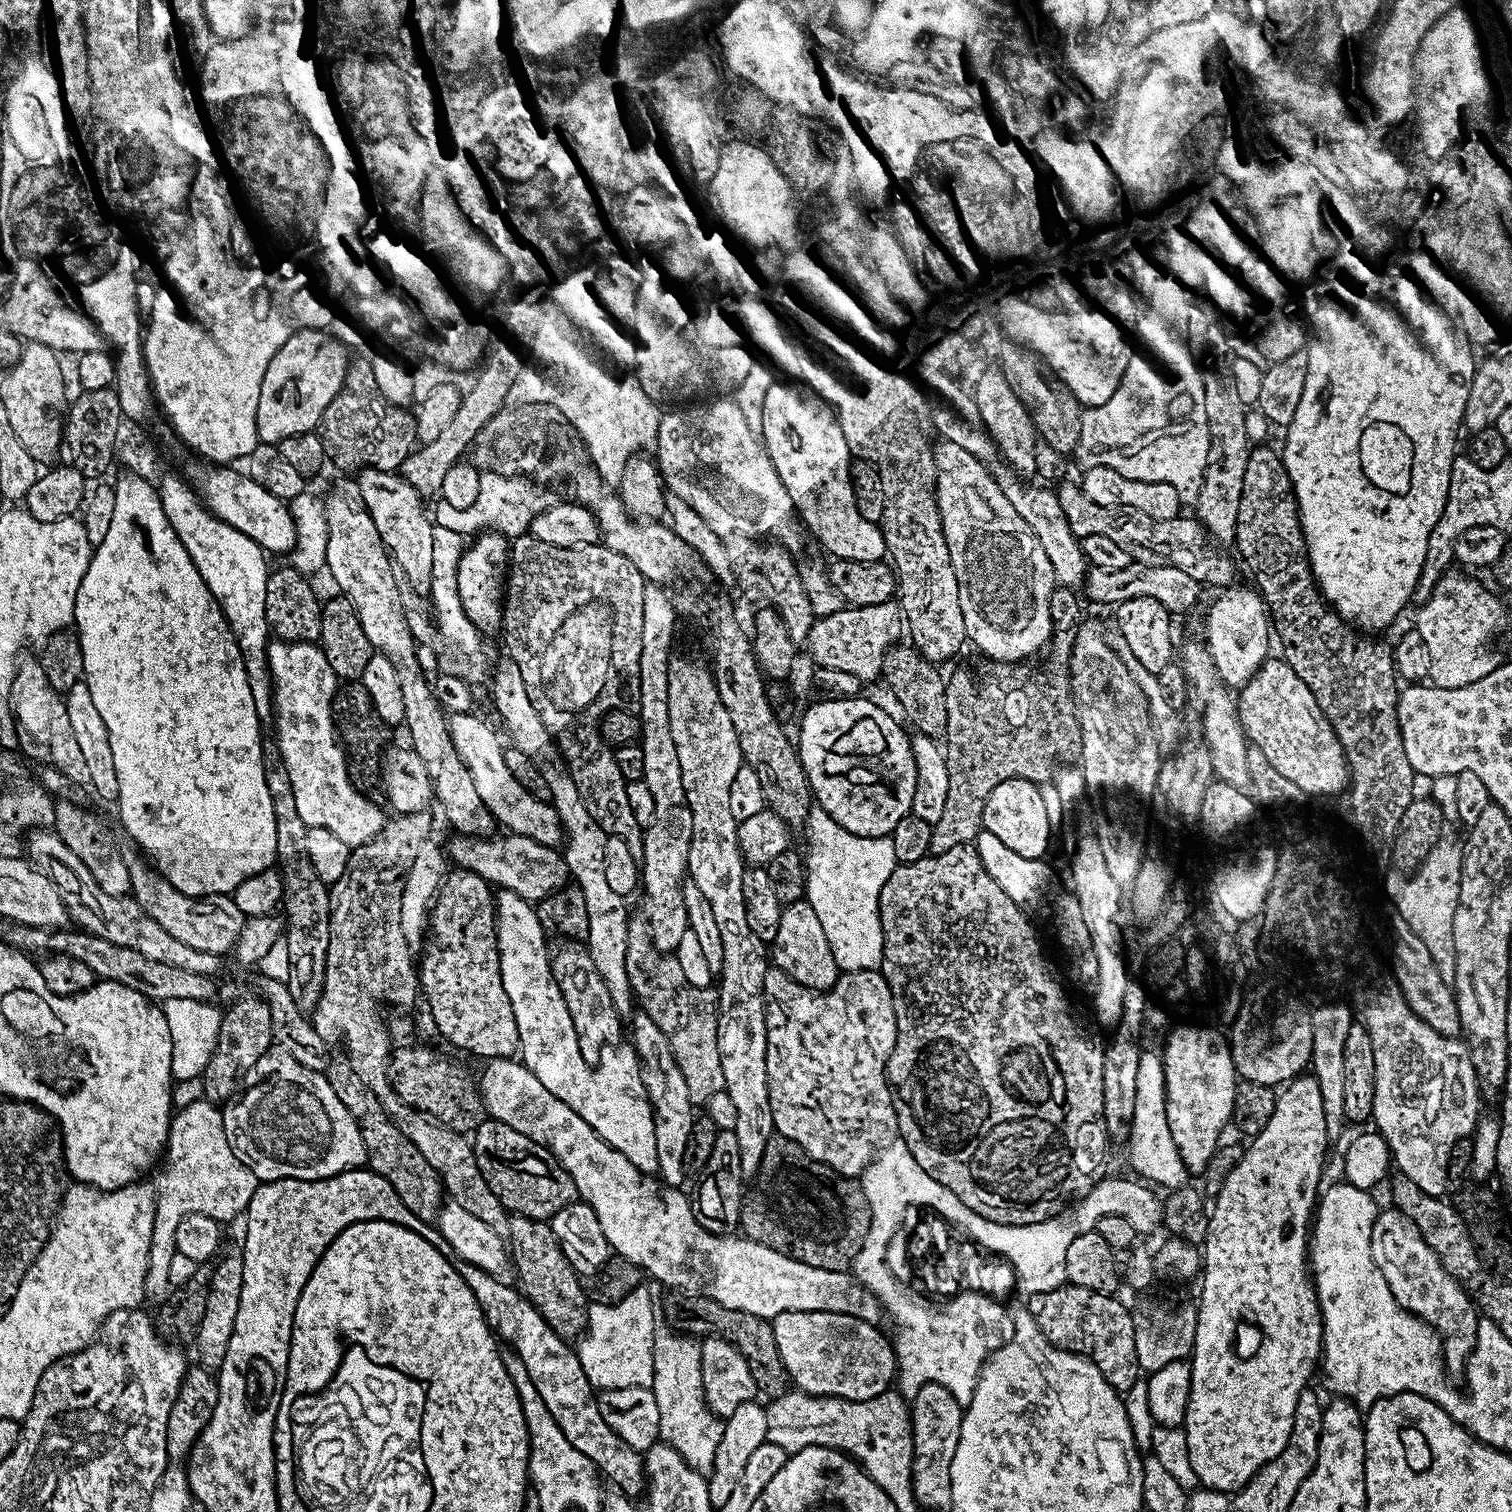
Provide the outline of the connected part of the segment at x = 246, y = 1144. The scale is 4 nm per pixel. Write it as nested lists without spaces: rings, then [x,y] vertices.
[[[279,1046],[269,1048],[262,1058],[258,1058],[258,1062],[254,1062],[251,1070],[244,1073],[238,1095],[225,1103],[222,1111],[222,1123],[230,1146],[257,1181],[325,1180],[354,1168],[365,1167],[368,1155],[358,1122],[350,1110],[338,1102],[338,1094],[334,1094],[327,1075],[302,1066]]]

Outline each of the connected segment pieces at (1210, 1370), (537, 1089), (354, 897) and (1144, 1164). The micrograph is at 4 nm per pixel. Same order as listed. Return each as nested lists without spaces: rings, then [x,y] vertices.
[[[1301,1074],[1291,1081],[1276,1097],[1276,1109],[1274,1114],[1270,1118],[1270,1122],[1260,1133],[1255,1136],[1251,1141],[1251,1146],[1245,1151],[1243,1158],[1234,1166],[1234,1170],[1225,1180],[1224,1189],[1221,1193],[1216,1196],[1214,1203],[1210,1208],[1209,1215],[1209,1232],[1206,1234],[1206,1240],[1202,1247],[1202,1279],[1204,1278],[1204,1285],[1200,1288],[1200,1302],[1198,1301],[1198,1307],[1196,1309],[1197,1314],[1197,1332],[1196,1341],[1193,1344],[1193,1350],[1190,1355],[1190,1363],[1192,1365],[1192,1389],[1190,1390],[1190,1402],[1188,1403],[1188,1409],[1186,1410],[1186,1418],[1183,1422],[1183,1430],[1186,1434],[1186,1446],[1190,1446],[1190,1462],[1194,1465],[1194,1474],[1198,1474],[1201,1485],[1205,1489],[1213,1492],[1227,1492],[1229,1494],[1235,1494],[1240,1489],[1247,1486],[1253,1478],[1258,1474],[1258,1470],[1263,1464],[1269,1464],[1274,1458],[1278,1458],[1278,1454],[1282,1454],[1282,1450],[1288,1445],[1288,1439],[1292,1433],[1292,1423],[1294,1422],[1294,1414],[1296,1413],[1296,1407],[1298,1406],[1298,1398],[1303,1394],[1304,1391],[1309,1387],[1308,1379],[1312,1376],[1312,1371],[1317,1371],[1318,1365],[1322,1360],[1322,1345],[1324,1343],[1324,1320],[1320,1317],[1320,1301],[1316,1295],[1316,1289],[1314,1287],[1313,1277],[1310,1275],[1310,1225],[1314,1220],[1314,1213],[1318,1207],[1318,1197],[1322,1192],[1322,1183],[1320,1184],[1320,1175],[1323,1177],[1326,1172],[1326,1157],[1329,1155],[1328,1143],[1330,1143],[1330,1137],[1326,1130],[1326,1110],[1322,1106],[1322,1090],[1318,1088],[1318,1082],[1316,1077],[1311,1074]]]
[[[492,1058],[487,1061],[484,1073],[478,1076],[478,1091],[483,1111],[493,1120],[514,1126],[518,1134],[526,1134],[534,1142],[550,1149],[552,1157],[567,1170],[574,1182],[579,1199],[592,1207],[602,1222],[602,1234],[606,1234],[609,1249],[615,1255],[626,1258],[639,1266],[641,1273],[653,1276],[668,1288],[677,1288],[680,1294],[705,1296],[730,1310],[742,1310],[758,1318],[771,1321],[776,1316],[789,1312],[833,1312],[847,1314],[862,1322],[874,1325],[881,1323],[882,1309],[880,1300],[870,1289],[854,1279],[851,1271],[822,1270],[818,1266],[806,1266],[770,1246],[757,1240],[750,1240],[743,1234],[721,1234],[711,1232],[700,1225],[693,1201],[683,1196],[680,1188],[661,1187],[656,1189],[657,1181],[649,1178],[639,1168],[635,1168],[614,1146],[610,1146],[596,1133],[562,1098],[554,1098],[538,1078],[516,1058]]]
[[[413,802],[405,806],[392,806],[388,813],[381,818],[380,824],[376,825],[368,834],[361,833],[351,843],[348,849],[348,858],[344,861],[344,871],[339,877],[340,888],[333,887],[330,892],[330,940],[327,943],[327,951],[323,963],[325,971],[325,982],[322,986],[320,1004],[310,1013],[312,1026],[318,1036],[322,1038],[327,1046],[343,1036],[346,1044],[344,1049],[351,1066],[356,1073],[374,1090],[378,1102],[382,1102],[382,1108],[386,1114],[418,1146],[418,1151],[422,1153],[422,1158],[434,1166],[434,1170],[444,1182],[444,1190],[447,1199],[453,1204],[462,1206],[474,1214],[474,1218],[479,1218],[481,1222],[486,1222],[494,1234],[508,1237],[510,1234],[510,1222],[508,1209],[498,1202],[498,1194],[490,1190],[486,1183],[486,1178],[482,1178],[482,1170],[478,1170],[478,1162],[474,1158],[472,1141],[463,1132],[455,1132],[445,1124],[437,1124],[431,1116],[424,1112],[419,1112],[408,1104],[404,1104],[388,1081],[388,1058],[390,1055],[389,1029],[386,1024],[380,1021],[379,1004],[385,1000],[388,1004],[397,1004],[400,1008],[408,1008],[418,1000],[418,973],[416,967],[410,963],[410,951],[404,945],[404,919],[406,913],[402,906],[402,874],[406,874],[406,862],[410,862],[412,845],[429,831],[428,823],[434,820],[434,808],[431,803],[420,804]]]
[[[1141,1062],[1138,1066],[1136,1105],[1132,1119],[1132,1133],[1128,1135],[1126,1141],[1127,1148],[1128,1160],[1132,1163],[1133,1170],[1137,1172],[1133,1172],[1137,1177],[1143,1178],[1153,1185],[1161,1184],[1164,1190],[1181,1188],[1189,1183],[1188,1167],[1184,1165],[1178,1154],[1178,1146],[1174,1146],[1174,1138],[1170,1138],[1170,1126],[1166,1122],[1164,1070],[1159,1063]]]

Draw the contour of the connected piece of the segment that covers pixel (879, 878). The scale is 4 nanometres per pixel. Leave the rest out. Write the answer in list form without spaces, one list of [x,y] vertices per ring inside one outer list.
[[[821,819],[814,828],[814,853],[816,852],[816,901],[814,907],[816,913],[822,918],[822,926],[826,928],[826,934],[830,938],[830,946],[834,946],[834,954],[838,958],[838,966],[841,973],[845,972],[880,972],[880,924],[876,921],[876,895],[882,886],[882,882],[886,882],[886,878],[898,866],[896,855],[894,854],[894,842],[890,838],[883,840],[863,840],[857,836],[846,834],[846,830],[842,830],[838,826],[834,826],[830,822]]]

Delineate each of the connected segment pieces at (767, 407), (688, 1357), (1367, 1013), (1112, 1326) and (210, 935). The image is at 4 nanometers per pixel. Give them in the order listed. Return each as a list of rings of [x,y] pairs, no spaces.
[[[797,378],[794,380],[779,380],[777,384],[772,384],[764,399],[764,409],[762,410],[760,419],[762,421],[762,433],[764,432],[764,444],[768,447],[769,454],[772,455],[773,466],[776,467],[776,472],[774,471],[775,479],[778,481],[787,503],[790,505],[791,511],[793,508],[793,510],[796,511],[797,518],[804,523],[802,524],[803,531],[809,532],[818,542],[818,546],[829,556],[846,558],[854,562],[862,562],[863,564],[880,564],[886,556],[884,543],[882,542],[882,534],[876,529],[875,523],[873,523],[871,519],[863,520],[863,518],[852,509],[852,500],[848,497],[848,484],[844,481],[844,452],[846,453],[846,445],[841,437],[836,419],[828,412],[822,402],[822,398],[818,398],[818,394],[811,383]]]
[[[663,1311],[654,1314],[654,1378],[652,1393],[658,1398],[660,1440],[669,1444],[695,1472],[705,1474],[714,1466],[714,1450],[722,1442],[724,1420],[711,1412],[702,1390],[702,1354],[700,1344],[680,1332],[672,1332],[673,1325]]]
[[[1380,979],[1384,980],[1376,980],[1361,990],[1360,1012],[1358,1008],[1359,1019],[1370,1034],[1370,1046],[1374,1046],[1374,1128],[1388,1144],[1399,1175],[1410,1178],[1410,1182],[1418,1185],[1418,1190],[1443,1197],[1444,1191],[1450,1187],[1450,1150],[1458,1141],[1473,1135],[1471,1132],[1475,1130],[1476,1119],[1480,1116],[1482,1097],[1472,1053],[1463,1039],[1443,1036],[1438,1034],[1438,1030],[1426,1026],[1426,1022],[1410,1010],[1395,979]]]
[[[1063,1283],[1060,1287],[1049,1292],[1038,1292],[1031,1297],[1030,1311],[1036,1317],[1036,1325],[1042,1334],[1056,1348],[1064,1348],[1067,1352],[1077,1352],[1080,1356],[1092,1360],[1102,1370],[1106,1382],[1114,1386],[1116,1391],[1125,1394],[1134,1386],[1137,1377],[1141,1375],[1138,1354],[1135,1353],[1135,1330],[1132,1321],[1132,1312],[1120,1300],[1115,1300],[1115,1295],[1107,1292],[1086,1290],[1082,1286]]]
[[[121,847],[120,853],[126,862],[126,870],[130,870],[131,897],[162,929],[194,950],[206,951],[207,954],[223,957],[235,949],[246,918],[242,910],[234,906],[231,895],[187,896],[164,879],[135,847]]]

